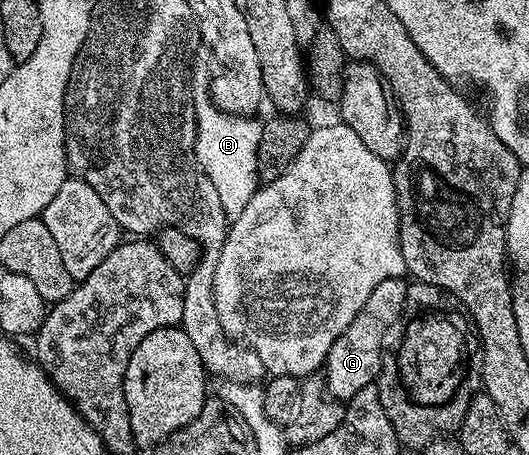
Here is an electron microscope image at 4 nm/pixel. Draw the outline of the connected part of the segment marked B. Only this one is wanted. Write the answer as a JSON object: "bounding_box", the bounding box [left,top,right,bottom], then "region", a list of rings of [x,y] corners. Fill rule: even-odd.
{"bounding_box":[192,64,261,220],"region":[[[204,64],[196,66],[198,80],[195,81],[192,103],[200,119],[200,130],[196,132],[196,163],[206,172],[210,184],[218,192],[218,200],[222,200],[222,212],[226,212],[229,220],[242,216],[246,204],[255,196],[258,189],[258,144],[260,143],[261,123],[252,116],[228,114],[220,110],[212,102],[210,89],[210,70]]]}

